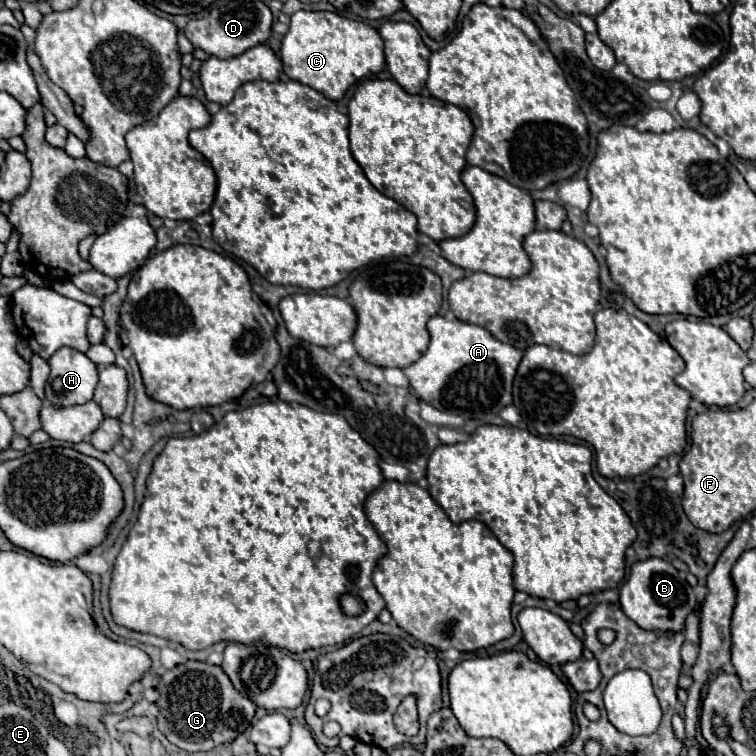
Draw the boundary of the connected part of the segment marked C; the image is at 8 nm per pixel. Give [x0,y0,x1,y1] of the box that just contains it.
[281,11,385,101]

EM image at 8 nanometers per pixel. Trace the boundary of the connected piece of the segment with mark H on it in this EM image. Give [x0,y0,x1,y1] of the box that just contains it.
[45,347,97,407]

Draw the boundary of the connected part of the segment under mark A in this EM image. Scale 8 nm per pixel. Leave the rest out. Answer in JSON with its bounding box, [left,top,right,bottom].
[403,315,523,423]

